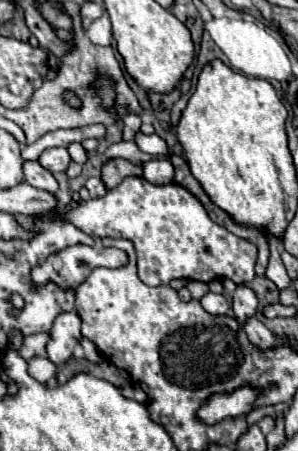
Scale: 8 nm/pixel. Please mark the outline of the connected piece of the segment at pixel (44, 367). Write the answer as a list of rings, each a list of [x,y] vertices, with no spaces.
[[[34,356],[28,360],[28,374],[34,376],[38,382],[46,384],[54,376],[54,364],[48,358]]]

